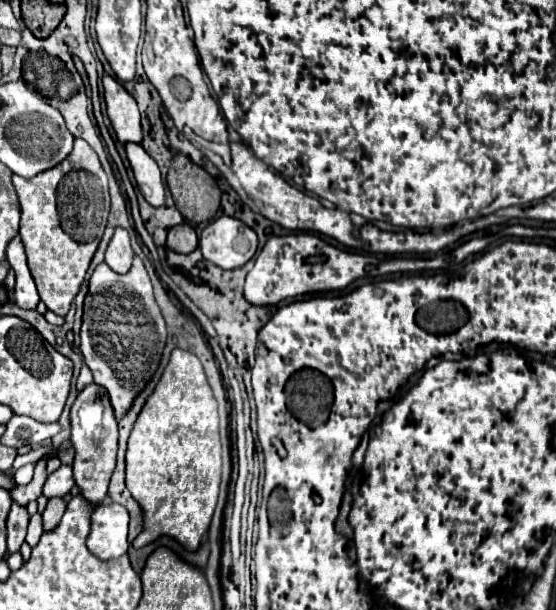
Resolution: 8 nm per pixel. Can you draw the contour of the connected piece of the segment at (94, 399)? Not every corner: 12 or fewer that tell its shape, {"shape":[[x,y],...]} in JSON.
{"shape":[[86,386],[70,412],[74,482],[102,504],[116,466],[108,394]]}

